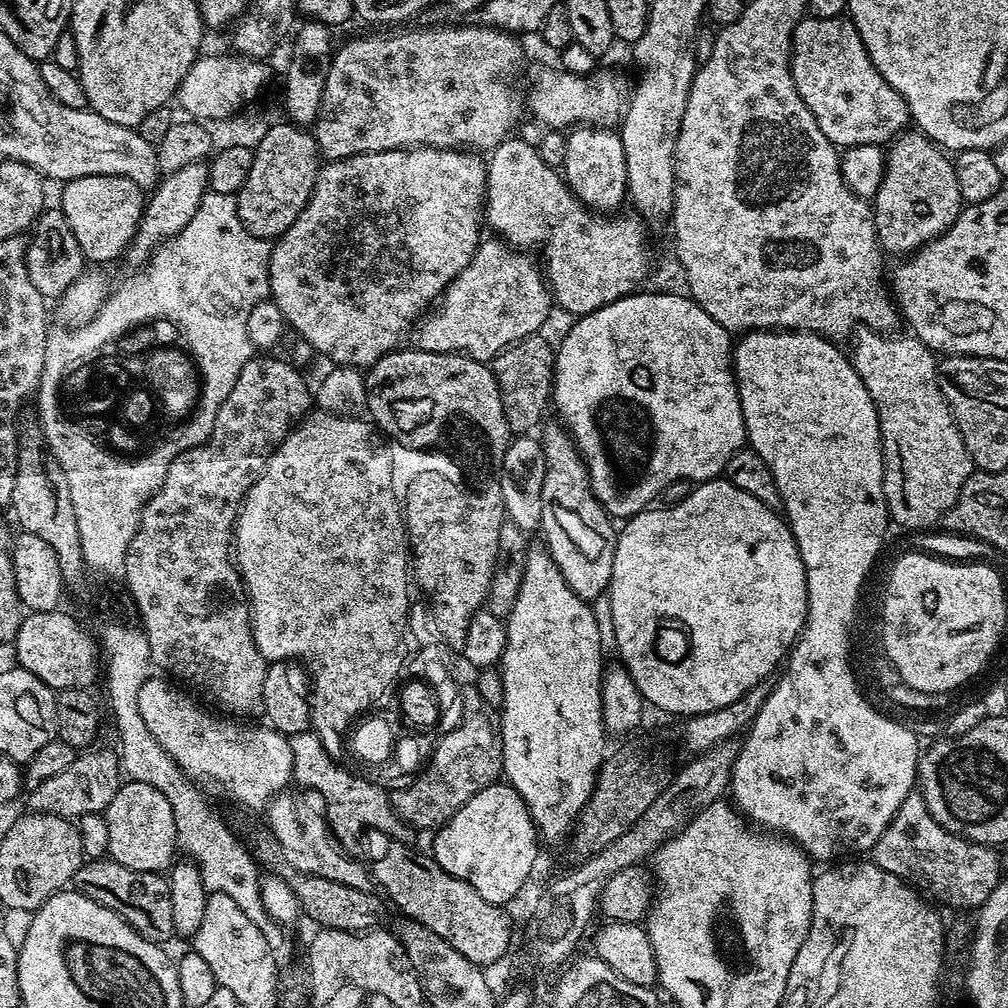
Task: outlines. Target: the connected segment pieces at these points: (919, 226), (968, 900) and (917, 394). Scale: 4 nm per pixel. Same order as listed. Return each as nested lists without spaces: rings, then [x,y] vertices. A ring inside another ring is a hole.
[[[905,130],[891,141],[886,152],[884,177],[874,197],[876,218],[876,239],[885,253],[893,252],[896,258],[915,254],[931,240],[937,239],[951,226],[962,211],[962,201],[958,190],[958,178],[954,174],[954,163],[946,157],[945,149],[934,140],[929,140],[919,130]]]
[[[914,790],[905,798],[902,806],[898,806],[878,842],[874,842],[870,860],[937,905],[976,910],[988,901],[990,894],[1002,882],[1000,856],[996,852],[999,851],[995,847],[975,844],[973,840],[956,836],[938,826],[924,797]]]
[[[860,330],[855,333],[854,341],[856,345],[850,351],[850,363],[856,370],[856,379],[864,383],[864,391],[870,399],[874,411],[878,414],[880,423],[880,451],[882,453],[882,491],[886,502],[888,503],[888,514],[893,521],[896,520],[904,528],[928,528],[932,523],[943,521],[944,512],[954,506],[966,478],[970,478],[974,471],[974,465],[966,446],[962,442],[962,434],[952,417],[950,406],[940,389],[938,382],[938,360],[931,348],[927,348],[923,342],[911,334],[905,336],[896,336],[897,334],[885,334],[882,332],[873,332],[871,330]]]

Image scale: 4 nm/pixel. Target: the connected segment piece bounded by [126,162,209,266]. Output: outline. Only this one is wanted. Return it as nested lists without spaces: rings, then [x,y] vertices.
[[[201,162],[185,166],[182,170],[174,170],[174,174],[163,177],[151,189],[144,205],[144,214],[140,218],[140,224],[136,227],[136,237],[132,239],[126,253],[126,260],[136,266],[148,263],[153,252],[166,240],[172,239],[194,218],[198,206],[202,202],[208,187],[208,164]]]

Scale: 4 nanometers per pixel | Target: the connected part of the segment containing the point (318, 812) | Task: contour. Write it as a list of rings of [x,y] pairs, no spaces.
[[[285,790],[269,800],[264,814],[268,820],[268,830],[274,834],[286,854],[286,862],[294,870],[306,874],[318,874],[318,878],[330,878],[330,882],[342,882],[342,886],[352,886],[354,890],[373,891],[374,881],[369,865],[359,864],[352,856],[343,852],[341,845],[332,834],[326,819],[324,801],[311,790]]]

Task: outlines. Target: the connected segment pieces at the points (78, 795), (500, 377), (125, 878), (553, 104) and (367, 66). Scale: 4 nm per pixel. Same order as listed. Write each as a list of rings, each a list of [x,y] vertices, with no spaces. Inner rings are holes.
[[[88,750],[83,754],[77,755],[74,762],[70,762],[70,766],[66,766],[66,770],[62,770],[62,774],[54,774],[54,778],[46,778],[46,782],[42,782],[38,786],[34,786],[27,793],[28,812],[41,812],[42,814],[54,814],[61,816],[64,820],[75,821],[76,816],[92,816],[102,814],[110,806],[110,802],[114,798],[114,794],[118,794],[122,783],[122,769],[120,766],[120,757],[115,751],[112,752],[92,752],[96,750]]]
[[[544,334],[522,338],[517,344],[502,350],[491,360],[490,367],[498,382],[502,410],[506,414],[509,433],[528,434],[541,427],[545,419],[544,411],[550,408],[552,400],[555,366],[556,354],[553,345],[548,345]]]
[[[85,859],[84,864],[74,874],[71,887],[86,898],[114,910],[138,934],[142,934],[155,944],[163,945],[164,940],[173,939],[174,914],[170,911],[170,886],[167,875],[146,870],[130,870],[117,860]]]
[[[563,70],[540,72],[532,80],[532,89],[526,92],[526,108],[536,120],[541,120],[548,130],[571,130],[577,126],[611,129],[619,125],[626,107],[625,97],[620,97],[620,80],[612,72],[593,71],[586,76],[570,74]]]
[[[465,23],[463,26],[423,26],[417,32],[396,32],[393,36],[360,36],[357,40],[348,40],[335,49],[330,66],[330,74],[326,78],[326,86],[320,103],[320,113],[316,116],[314,135],[320,147],[321,157],[329,161],[344,160],[347,156],[357,156],[367,152],[381,152],[395,148],[454,148],[457,150],[491,150],[502,141],[509,139],[512,127],[520,120],[522,112],[522,96],[508,85],[504,76],[512,76],[520,68],[520,59],[524,52],[515,35],[502,32],[498,28],[485,28],[478,24]]]

